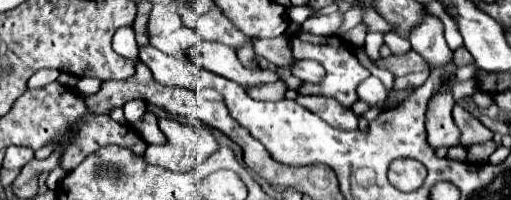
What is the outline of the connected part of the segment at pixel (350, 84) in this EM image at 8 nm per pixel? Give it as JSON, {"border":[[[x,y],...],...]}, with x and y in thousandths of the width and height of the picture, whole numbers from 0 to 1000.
{"border":[[[579,175],[571,195],[571,255],[579,295],[614,295],[622,305],[634,345],[638,375],[630,395],[630,415],[591,415],[579,455],[587,475],[646,475],[654,495],[661,495],[673,535],[689,535],[701,505],[701,465],[697,435],[724,375],[720,345],[712,345],[701,295],[693,285],[685,225],[677,205],[665,205],[661,185],[618,185],[618,175]]]}

